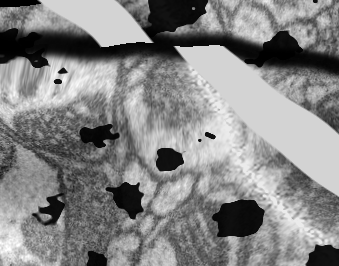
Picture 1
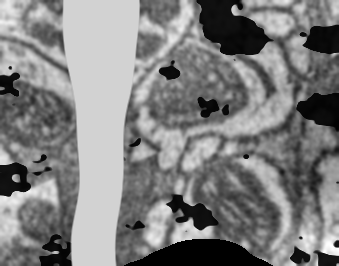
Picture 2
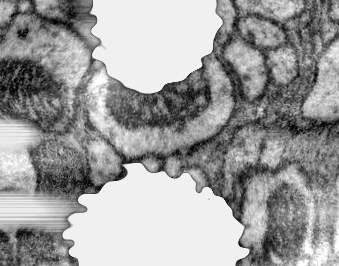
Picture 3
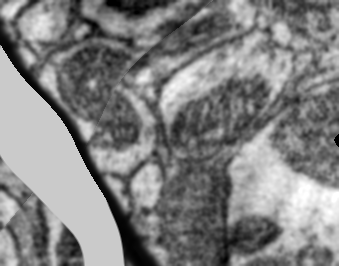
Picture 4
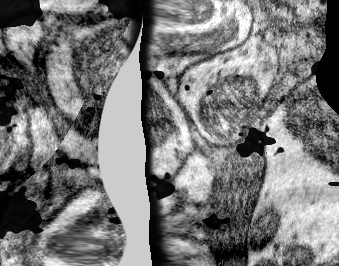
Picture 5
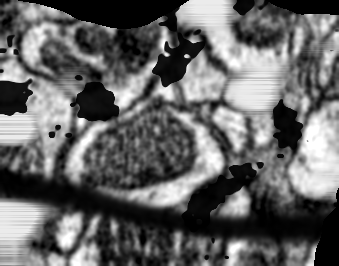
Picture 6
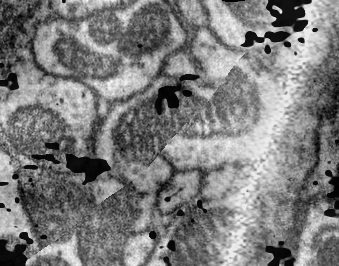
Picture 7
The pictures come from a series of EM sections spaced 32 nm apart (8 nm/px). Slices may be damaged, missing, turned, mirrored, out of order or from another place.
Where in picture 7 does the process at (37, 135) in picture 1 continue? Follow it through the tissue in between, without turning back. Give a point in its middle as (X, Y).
(51, 120)

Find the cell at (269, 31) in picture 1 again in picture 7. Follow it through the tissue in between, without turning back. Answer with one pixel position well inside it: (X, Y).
(219, 63)

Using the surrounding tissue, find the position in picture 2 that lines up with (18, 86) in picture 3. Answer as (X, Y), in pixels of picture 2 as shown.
(21, 105)

